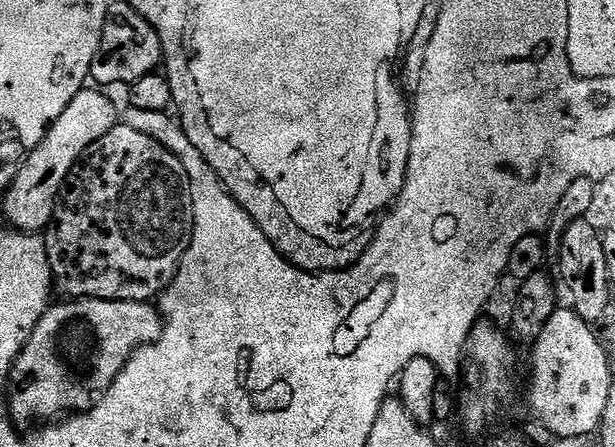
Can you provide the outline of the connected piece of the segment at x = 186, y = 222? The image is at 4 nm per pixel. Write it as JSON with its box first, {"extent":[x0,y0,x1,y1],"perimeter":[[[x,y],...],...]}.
{"extent":[44,123,192,302],"perimeter":[[[118,123],[97,142],[91,143],[70,171],[57,196],[53,220],[44,239],[53,280],[66,298],[152,302],[176,279],[178,265],[192,235],[191,185],[183,163],[155,139]]]}

